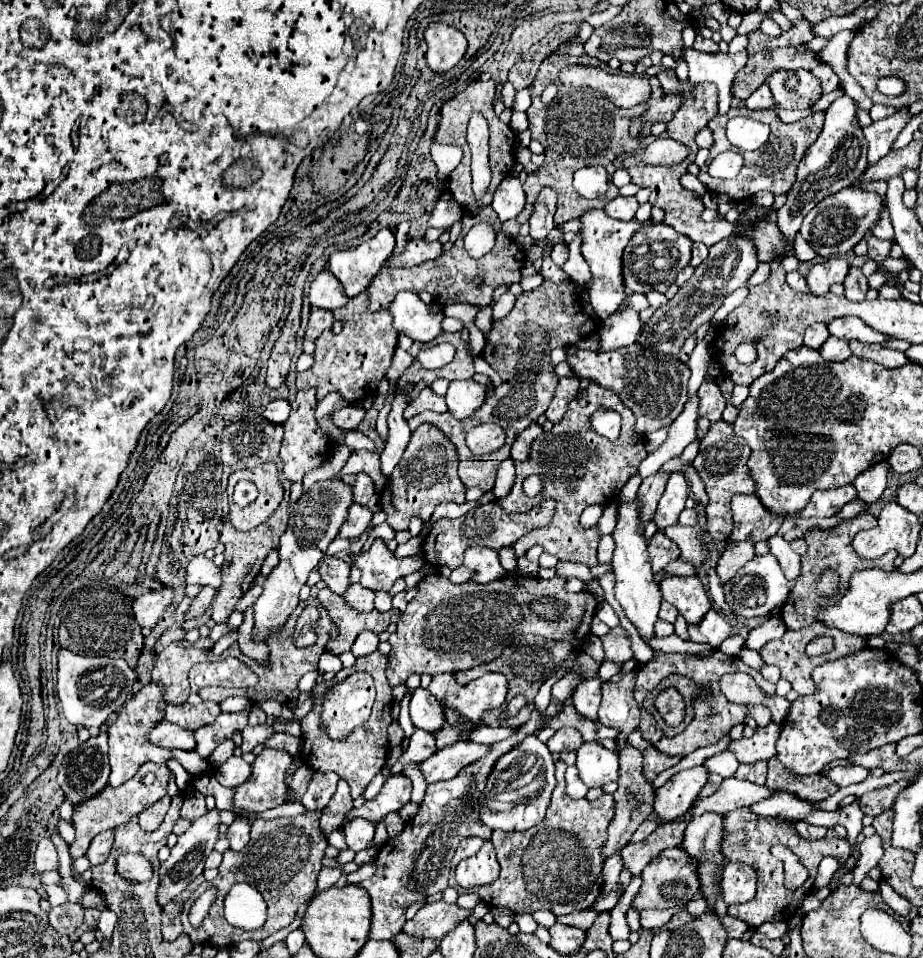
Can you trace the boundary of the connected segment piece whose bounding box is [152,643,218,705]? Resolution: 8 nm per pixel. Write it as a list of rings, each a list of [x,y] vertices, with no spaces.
[[[172,643],[166,649],[162,649],[162,653],[158,653],[152,669],[152,679],[156,679],[166,689],[168,703],[182,705],[190,695],[190,685],[188,685],[190,667],[196,665],[196,661],[202,663],[216,659],[218,657],[214,657],[212,651],[202,649],[200,655],[196,657],[196,649],[182,649],[180,645]]]

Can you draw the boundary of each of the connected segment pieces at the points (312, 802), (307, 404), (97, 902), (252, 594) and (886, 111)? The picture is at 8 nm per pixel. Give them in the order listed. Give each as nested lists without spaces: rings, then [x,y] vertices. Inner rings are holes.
[[[314,773],[312,781],[304,793],[304,797],[300,799],[300,803],[308,809],[308,811],[316,811],[328,805],[330,797],[336,791],[340,777],[336,773]]]
[[[308,389],[298,391],[296,399],[292,403],[292,411],[290,411],[290,419],[284,425],[284,441],[282,441],[282,449],[280,449],[280,457],[284,461],[284,475],[290,481],[302,481],[304,473],[308,473],[310,469],[322,465],[328,457],[328,451],[332,451],[332,445],[328,443],[326,435],[322,435],[318,423],[316,423],[315,409],[317,406],[316,390]]]
[[[88,887],[88,893],[82,899],[82,907],[96,907],[96,909],[102,911],[106,907],[104,905],[104,897],[94,887]]]
[[[258,575],[254,582],[252,582],[249,590],[243,595],[243,597],[238,601],[236,605],[237,610],[245,610],[248,606],[254,604],[258,597],[260,597],[260,593],[262,593],[262,585],[264,585],[264,575]]]
[[[874,105],[874,107],[870,109],[870,117],[872,117],[872,121],[878,121],[878,119],[888,117],[888,115],[894,115],[896,111],[898,111],[896,107],[888,107],[888,105]]]

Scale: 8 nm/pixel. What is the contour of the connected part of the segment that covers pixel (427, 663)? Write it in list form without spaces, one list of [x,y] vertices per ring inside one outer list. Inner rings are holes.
[[[434,573],[428,575],[418,587],[420,593],[416,595],[414,601],[408,603],[406,613],[400,617],[398,629],[390,635],[390,645],[392,651],[388,655],[388,669],[386,669],[386,677],[390,687],[402,685],[406,683],[406,679],[412,673],[428,673],[428,675],[436,675],[436,673],[456,673],[462,669],[472,669],[480,663],[488,663],[492,659],[496,659],[502,649],[506,647],[506,639],[512,635],[522,635],[522,633],[538,633],[542,637],[554,639],[554,641],[568,641],[572,643],[572,647],[582,647],[586,635],[590,633],[590,619],[596,613],[596,599],[588,593],[588,591],[580,591],[580,593],[568,593],[566,591],[566,577],[552,577],[552,579],[538,579],[538,577],[522,577],[522,575],[506,575],[504,579],[496,579],[494,583],[462,583],[462,585],[454,585],[450,579]],[[544,599],[548,601],[558,601],[562,605],[566,605],[566,611],[556,611],[556,619],[544,619],[540,615],[536,615],[532,611],[532,603],[544,603]]]

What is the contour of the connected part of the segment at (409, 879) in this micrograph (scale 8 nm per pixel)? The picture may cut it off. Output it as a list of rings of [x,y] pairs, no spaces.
[[[550,701],[550,705],[546,707],[544,713],[534,709],[530,721],[520,725],[512,737],[508,737],[500,743],[494,743],[484,757],[480,757],[478,761],[460,769],[460,773],[454,779],[438,781],[428,787],[422,811],[404,825],[404,831],[398,837],[388,839],[380,847],[380,853],[374,859],[376,873],[370,879],[360,883],[360,887],[364,887],[372,897],[370,939],[396,937],[406,923],[406,909],[410,905],[420,903],[420,901],[424,901],[424,897],[444,891],[448,887],[450,861],[454,857],[454,851],[458,849],[458,843],[464,837],[477,836],[484,841],[490,839],[492,831],[480,821],[480,803],[478,803],[480,791],[484,789],[488,775],[492,773],[496,761],[506,751],[512,751],[512,747],[520,745],[524,741],[524,737],[536,735],[540,729],[548,727],[550,719],[556,717],[562,711],[562,707],[564,707],[564,703]]]

